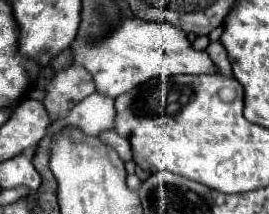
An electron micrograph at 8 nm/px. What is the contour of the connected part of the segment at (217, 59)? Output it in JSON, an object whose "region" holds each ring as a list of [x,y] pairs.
{"region":[[[218,41],[210,43],[204,51],[206,51],[208,57],[212,59],[212,63],[216,65],[216,69],[218,69],[220,75],[224,75],[224,77],[232,77],[232,69],[230,69],[230,63],[228,63],[228,55],[226,55],[224,47],[220,47]]]}

